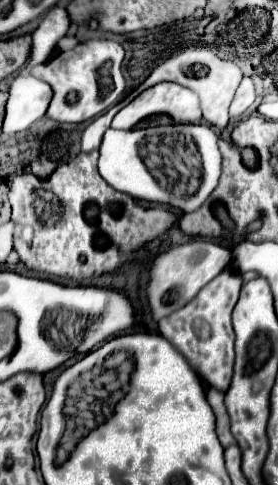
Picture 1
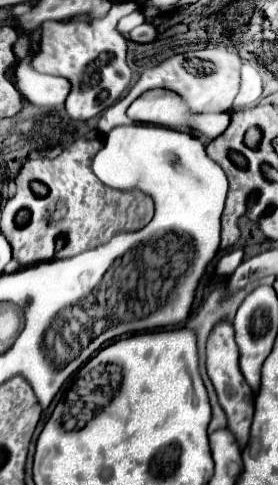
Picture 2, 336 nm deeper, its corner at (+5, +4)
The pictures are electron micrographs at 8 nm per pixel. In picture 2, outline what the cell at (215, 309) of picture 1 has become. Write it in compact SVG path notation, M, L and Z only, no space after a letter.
M224 319L224 323L216 323L208 335L206 343L206 371L208 377L218 393L220 407L224 409L228 417L228 429L234 433L238 447L246 449L248 439L250 439L250 425L252 425L252 415L254 415L254 395L250 389L250 409L248 409L248 383L244 381L240 369L238 369L238 347L234 341L234 327L230 321Z

